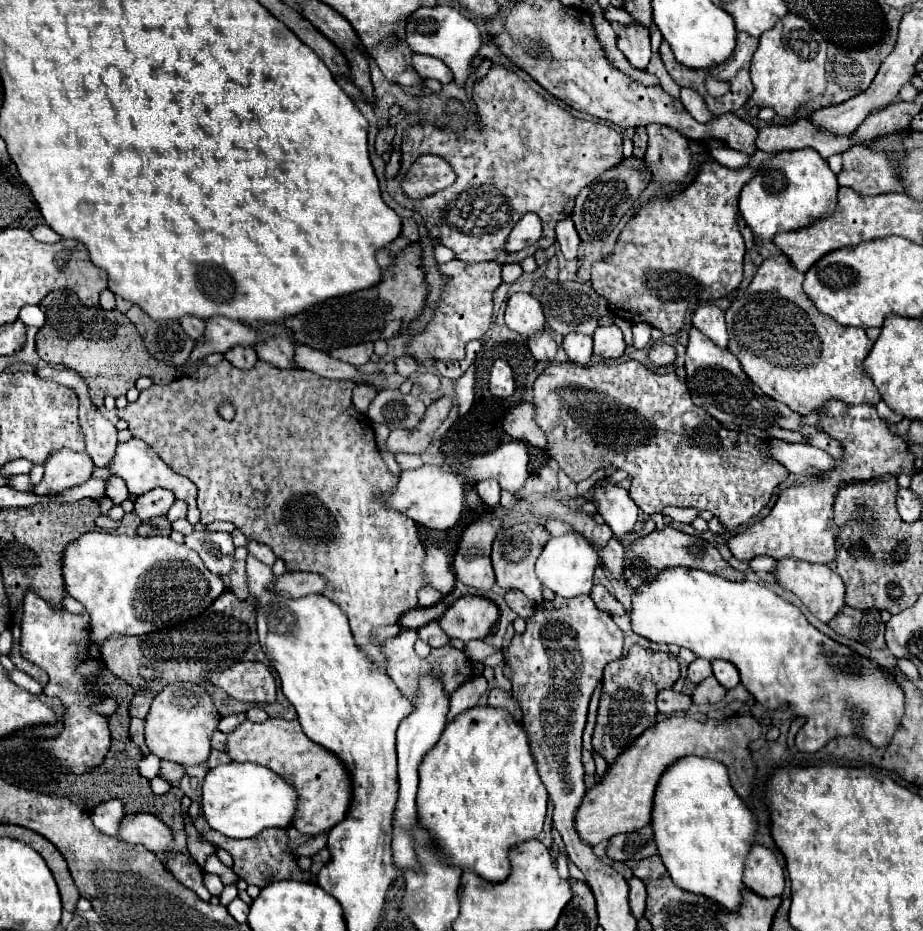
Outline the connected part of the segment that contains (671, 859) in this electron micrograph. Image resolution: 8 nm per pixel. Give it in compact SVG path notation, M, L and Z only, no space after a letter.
M684 757L664 771L656 789L652 827L658 853L680 889L718 901L730 911L742 905L744 861L754 845L758 819L732 789L724 763Z

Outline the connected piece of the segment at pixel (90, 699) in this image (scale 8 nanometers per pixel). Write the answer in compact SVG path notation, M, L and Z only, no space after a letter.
M28 591L24 597L24 615L20 629L20 653L48 673L50 683L46 685L44 693L60 697L66 707L64 731L52 741L42 741L40 749L54 755L64 767L74 773L84 773L92 767L98 767L110 747L110 729L108 719L90 709L90 705L100 703L102 697L98 693L92 693L86 683L104 663L92 645L88 615L80 617L68 613L66 609L52 609L40 595Z

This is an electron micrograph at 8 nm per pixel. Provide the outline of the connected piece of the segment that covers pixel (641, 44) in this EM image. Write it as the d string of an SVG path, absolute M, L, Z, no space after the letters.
M634 23L630 27L624 27L624 31L618 35L618 49L626 55L626 59L636 69L646 69L650 61L650 35L648 29L644 29L640 23Z

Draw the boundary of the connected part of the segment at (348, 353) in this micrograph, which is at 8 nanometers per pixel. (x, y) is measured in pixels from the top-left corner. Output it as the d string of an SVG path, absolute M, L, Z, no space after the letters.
M360 343L360 345L352 345L348 349L332 349L330 355L334 359L340 359L340 361L346 361L346 363L352 363L356 367L364 365L370 361L374 353L374 345L372 343Z

